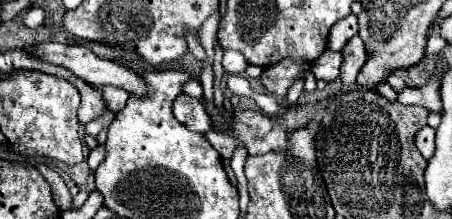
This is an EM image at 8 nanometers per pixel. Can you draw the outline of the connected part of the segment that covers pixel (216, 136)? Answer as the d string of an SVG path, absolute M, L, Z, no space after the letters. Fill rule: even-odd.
M211 129L205 133L205 137L210 141L211 145L219 152L223 159L230 159L234 153L237 142L227 133L215 133Z

